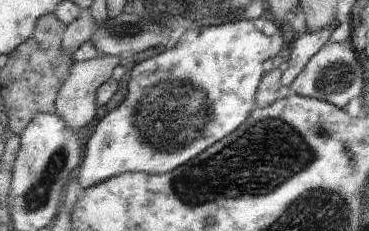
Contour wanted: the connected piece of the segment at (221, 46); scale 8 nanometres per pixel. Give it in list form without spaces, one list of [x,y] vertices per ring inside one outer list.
[[[245,18],[220,25],[206,27],[192,26],[180,36],[175,47],[139,62],[131,72],[132,75],[131,78],[129,78],[129,83],[127,83],[127,94],[125,94],[124,100],[121,104],[117,104],[117,108],[111,110],[102,120],[99,120],[100,122],[96,125],[92,136],[88,139],[86,145],[83,146],[82,163],[77,170],[77,173],[79,173],[80,186],[89,188],[91,185],[97,184],[99,180],[104,181],[112,176],[126,173],[127,171],[144,172],[147,174],[163,174],[163,172],[169,172],[171,168],[177,168],[177,166],[181,166],[183,162],[191,160],[193,156],[201,154],[205,148],[209,148],[211,144],[219,142],[223,136],[231,134],[233,130],[239,128],[239,124],[243,124],[255,110],[258,86],[265,73],[263,62],[279,54],[279,52],[283,50],[283,44],[281,33],[267,36],[262,30],[257,29],[255,25],[253,25],[252,19]]]

